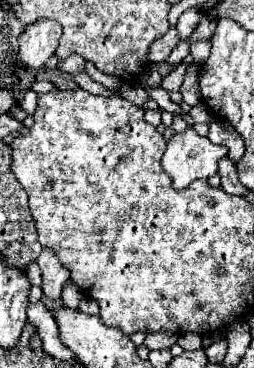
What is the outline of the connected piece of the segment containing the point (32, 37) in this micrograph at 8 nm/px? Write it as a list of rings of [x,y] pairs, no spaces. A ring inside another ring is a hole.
[[[40,20],[26,26],[20,36],[20,60],[34,70],[42,70],[46,62],[54,56],[60,36],[62,28],[54,20]]]

